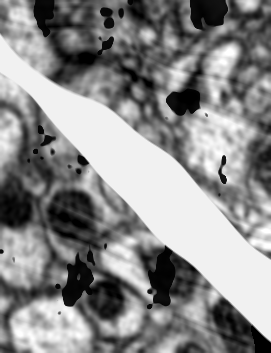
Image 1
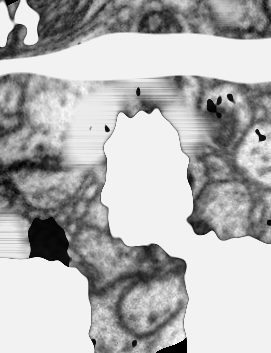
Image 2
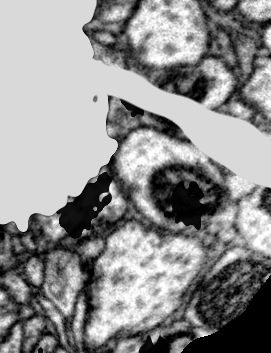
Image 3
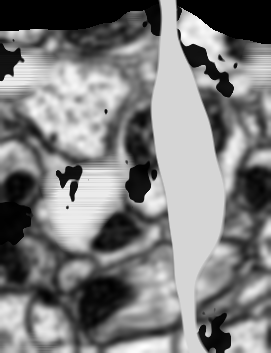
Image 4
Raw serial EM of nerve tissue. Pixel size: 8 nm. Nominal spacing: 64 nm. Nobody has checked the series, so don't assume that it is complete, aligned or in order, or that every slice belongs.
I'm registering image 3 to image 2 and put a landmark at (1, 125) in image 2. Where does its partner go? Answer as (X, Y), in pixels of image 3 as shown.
(109, 351)

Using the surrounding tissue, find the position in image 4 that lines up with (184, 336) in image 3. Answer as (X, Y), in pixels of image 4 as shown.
(38, 36)

